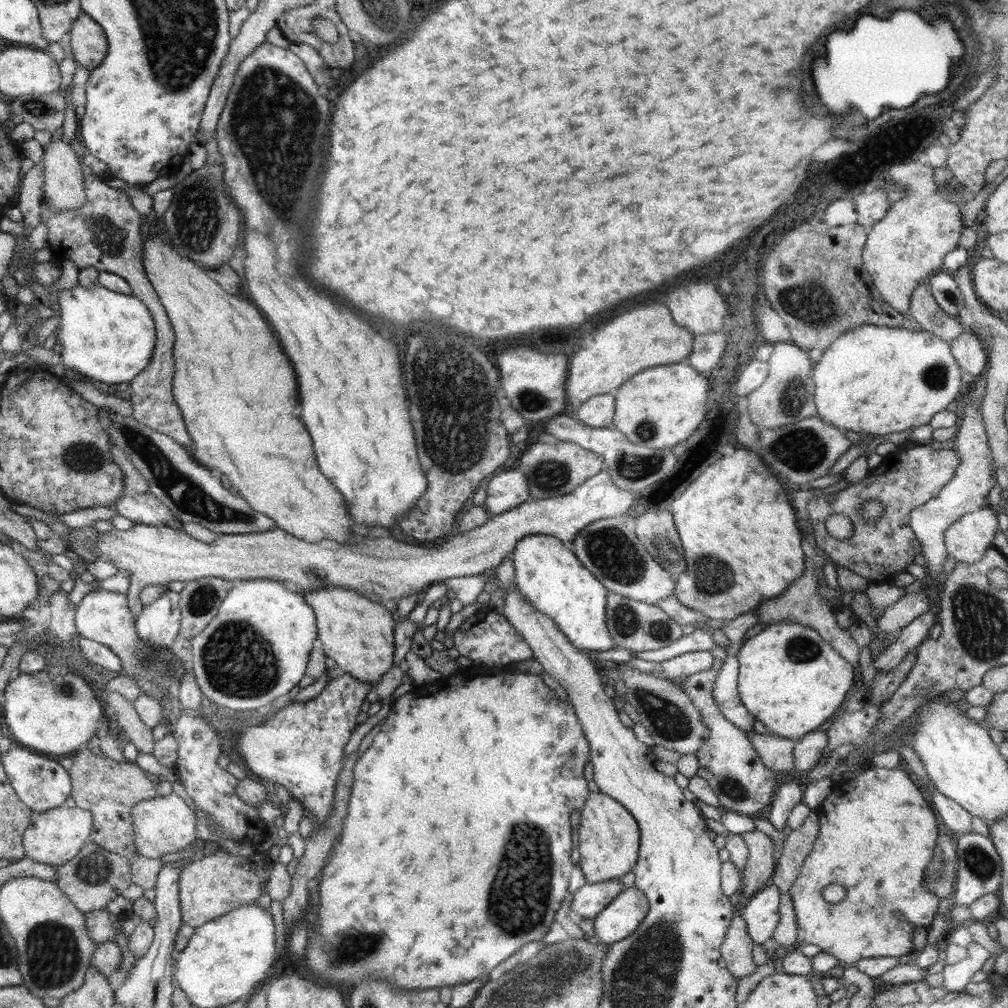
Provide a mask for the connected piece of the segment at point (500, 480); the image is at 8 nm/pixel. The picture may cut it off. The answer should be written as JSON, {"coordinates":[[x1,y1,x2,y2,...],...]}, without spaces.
{"coordinates":[[520,469,502,471,485,482,486,499,483,506,487,513,502,514,526,502,529,488,526,475]]}

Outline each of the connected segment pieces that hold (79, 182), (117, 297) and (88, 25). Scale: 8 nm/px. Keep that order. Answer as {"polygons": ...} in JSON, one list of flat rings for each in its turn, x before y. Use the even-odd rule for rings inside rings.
{"polygons":[[[58,139,44,151,44,182,41,190,51,210,66,212,85,203,84,165,70,143]],[[98,283,92,288,77,285,72,289,62,289,58,295,56,309,57,316,60,317,60,324,57,326,60,333,57,348,62,354,62,363,47,368,47,372,64,378,64,368,71,368,83,378,96,379,104,384,132,383,134,377,150,362,155,347,155,322,143,302,131,294,114,292]],[[82,12,72,23,70,36,72,56,79,66,89,71,98,67,107,55,108,49,103,28,92,20,91,16]]]}

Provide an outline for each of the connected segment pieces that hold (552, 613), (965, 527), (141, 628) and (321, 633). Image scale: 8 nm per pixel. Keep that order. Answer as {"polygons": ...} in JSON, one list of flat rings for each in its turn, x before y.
{"polygons":[[[531,534,524,536,516,544,510,557,515,566,515,582,523,599,528,600,531,607,543,612,551,618,551,621,559,626,562,634,579,649,612,650,620,646,615,644,607,629,606,605,607,588,578,560,574,551,566,548,562,542,545,534]],[[987,505,963,514,945,533,947,554,957,562,974,564,982,560,988,547,993,546,998,527,999,511]],[[166,591,154,602,143,604,142,613,135,620,137,635,153,646,171,646,180,635,181,610,178,592]],[[326,587,303,594,313,608,318,638,322,641,325,656,343,668,346,674,364,682,378,684,382,675,393,667,395,651,395,623,393,608,377,603,368,597,340,587]]]}

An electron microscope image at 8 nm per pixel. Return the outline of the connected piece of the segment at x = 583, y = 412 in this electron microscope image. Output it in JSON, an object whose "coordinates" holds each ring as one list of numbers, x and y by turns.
{"coordinates":[[614,393,598,394,578,407,578,420,592,428,610,428,613,425,614,415]]}

